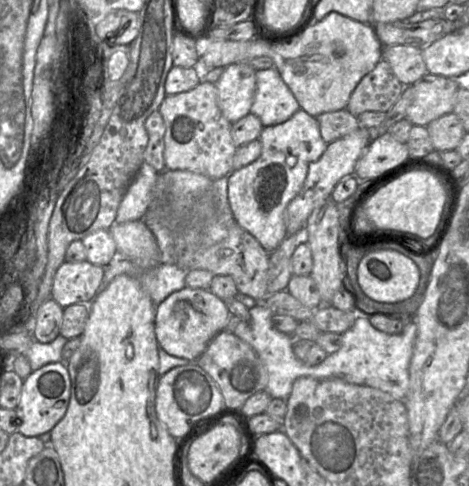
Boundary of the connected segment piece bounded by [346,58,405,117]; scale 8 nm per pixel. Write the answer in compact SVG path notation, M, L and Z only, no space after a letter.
M382 58L352 92L346 110L358 117L366 111L387 112L400 98L404 85Z

